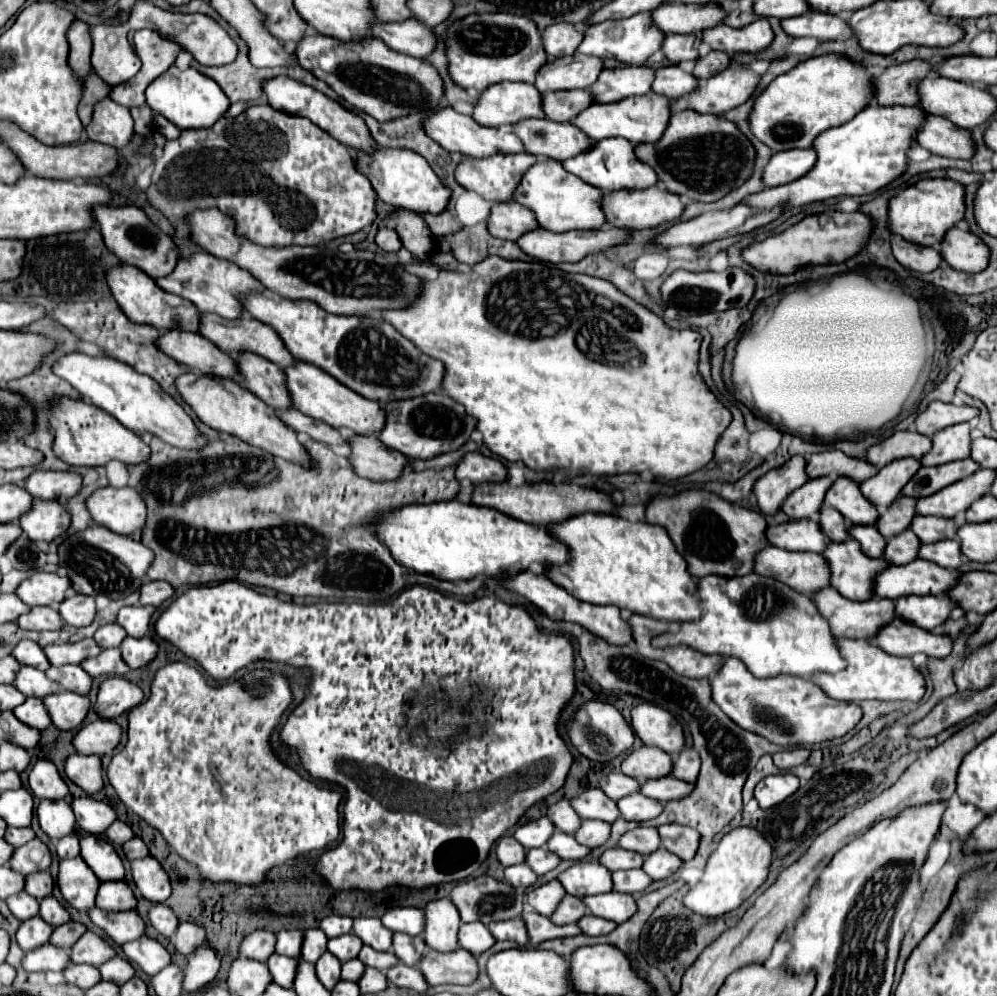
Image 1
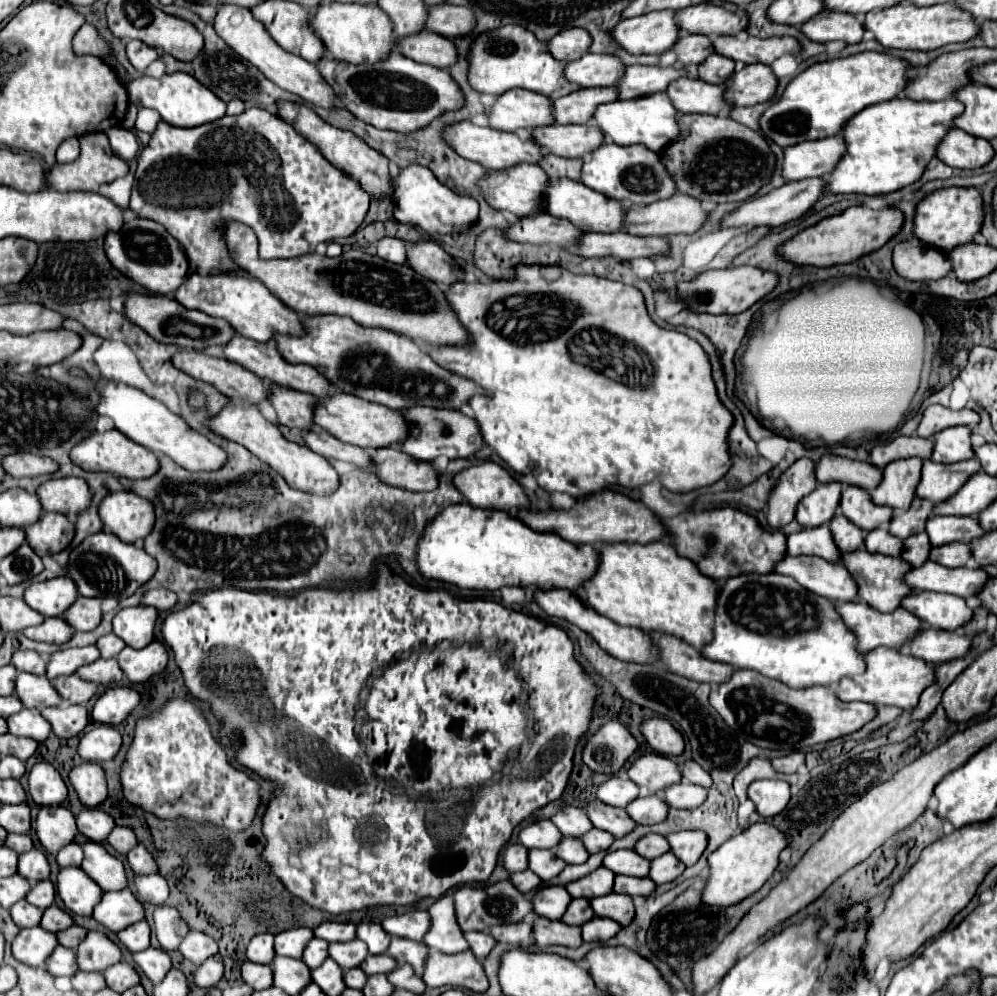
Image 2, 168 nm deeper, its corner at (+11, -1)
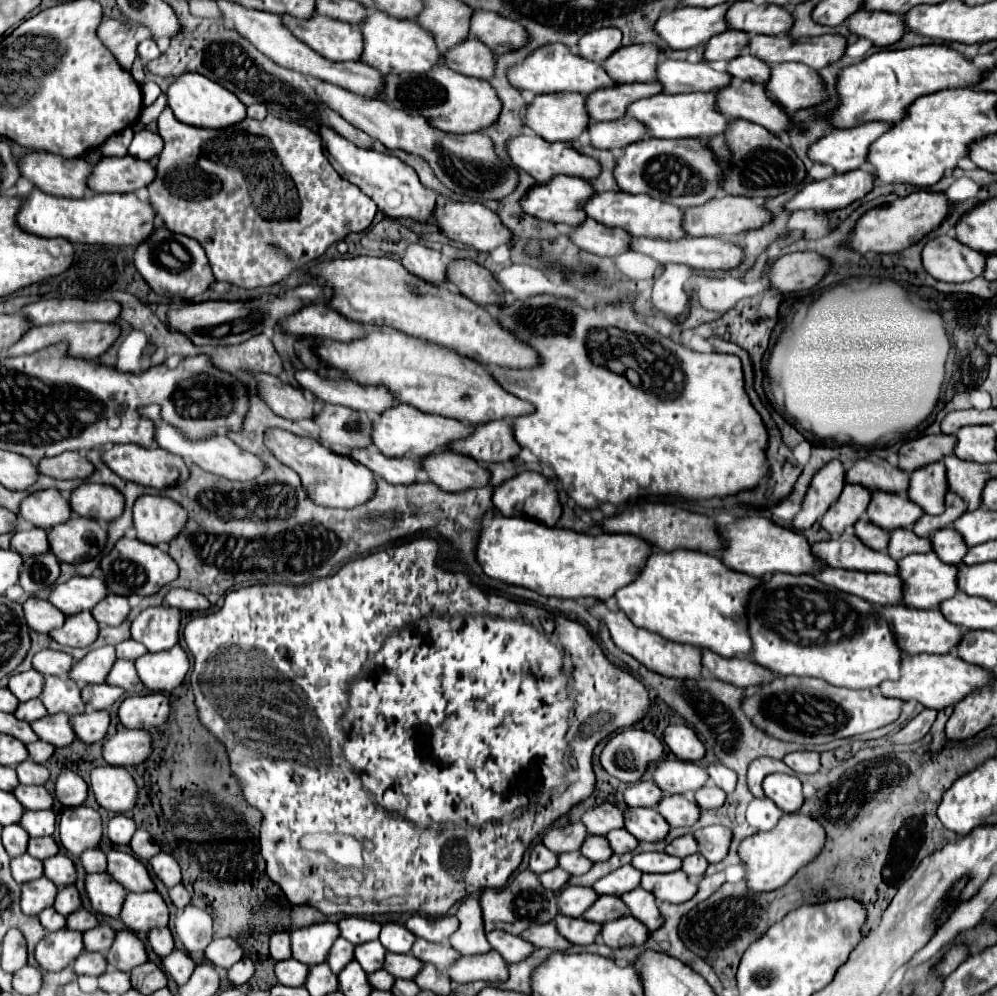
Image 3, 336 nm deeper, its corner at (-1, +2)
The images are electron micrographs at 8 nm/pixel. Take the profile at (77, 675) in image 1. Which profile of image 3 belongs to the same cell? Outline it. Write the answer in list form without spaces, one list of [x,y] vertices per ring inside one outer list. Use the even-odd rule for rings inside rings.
[[[82,683],[80,691],[82,691],[82,701],[90,709],[110,709],[112,703],[124,695],[120,687],[108,683]]]

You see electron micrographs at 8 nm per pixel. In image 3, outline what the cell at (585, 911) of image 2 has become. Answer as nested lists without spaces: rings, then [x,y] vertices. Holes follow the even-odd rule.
[[[602,895],[598,897],[598,901],[586,909],[586,913],[582,915],[586,921],[594,921],[594,923],[606,923],[606,921],[612,921],[616,917],[622,917],[626,915],[628,909],[626,905],[622,903],[620,897],[614,897],[614,895]]]

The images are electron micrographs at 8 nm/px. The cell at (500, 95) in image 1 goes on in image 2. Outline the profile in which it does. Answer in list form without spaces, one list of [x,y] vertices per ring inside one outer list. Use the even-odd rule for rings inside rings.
[[[510,90],[498,98],[490,110],[490,126],[516,132],[522,128],[542,128],[554,124],[552,100],[530,90]]]

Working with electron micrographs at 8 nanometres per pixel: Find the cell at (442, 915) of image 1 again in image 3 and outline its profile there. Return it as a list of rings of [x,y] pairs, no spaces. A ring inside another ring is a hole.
[[[470,895],[462,899],[456,917],[460,921],[460,927],[450,935],[448,941],[458,953],[476,955],[492,949],[490,943],[486,941],[486,933],[482,927],[482,911],[478,905],[478,895]]]

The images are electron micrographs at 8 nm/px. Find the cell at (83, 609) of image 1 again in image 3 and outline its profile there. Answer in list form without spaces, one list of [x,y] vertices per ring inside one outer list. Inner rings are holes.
[[[106,595],[94,609],[92,609],[92,617],[98,621],[98,623],[104,623],[104,625],[120,625],[126,615],[130,611],[130,605],[128,605],[128,599],[122,597],[122,595]]]

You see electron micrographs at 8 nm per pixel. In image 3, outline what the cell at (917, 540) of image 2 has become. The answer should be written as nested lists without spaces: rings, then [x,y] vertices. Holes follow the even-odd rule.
[[[946,527],[946,529],[938,529],[936,533],[930,535],[932,541],[932,551],[940,557],[942,563],[962,563],[962,553],[966,553],[966,545],[964,541],[960,541],[958,533],[954,533],[954,529]]]

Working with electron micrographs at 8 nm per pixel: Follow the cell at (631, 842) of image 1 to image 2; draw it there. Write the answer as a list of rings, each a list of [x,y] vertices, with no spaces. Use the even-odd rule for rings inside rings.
[[[648,834],[648,836],[644,836],[644,838],[636,844],[634,850],[636,850],[640,856],[644,856],[644,858],[654,860],[654,858],[666,854],[666,852],[670,850],[670,844],[668,844],[666,836],[660,836],[660,834]]]

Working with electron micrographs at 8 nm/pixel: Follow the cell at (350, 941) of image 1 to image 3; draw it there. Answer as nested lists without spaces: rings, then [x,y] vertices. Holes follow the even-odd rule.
[[[368,941],[368,943],[356,945],[354,949],[354,959],[362,965],[366,973],[378,971],[382,967],[384,955],[386,955],[386,949],[382,949],[380,941]]]

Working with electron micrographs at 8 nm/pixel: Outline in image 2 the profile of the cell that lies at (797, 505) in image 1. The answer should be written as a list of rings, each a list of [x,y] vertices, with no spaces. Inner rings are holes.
[[[840,482],[820,484],[812,494],[806,496],[806,500],[802,500],[798,504],[796,520],[804,528],[816,528],[816,526],[828,524],[832,520],[832,516],[836,514],[840,494],[842,494]]]

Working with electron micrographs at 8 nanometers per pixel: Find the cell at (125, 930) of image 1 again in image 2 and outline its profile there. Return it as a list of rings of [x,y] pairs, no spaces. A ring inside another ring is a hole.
[[[146,920],[136,922],[136,924],[128,926],[126,930],[118,932],[118,938],[130,952],[146,950],[150,946],[150,926]]]

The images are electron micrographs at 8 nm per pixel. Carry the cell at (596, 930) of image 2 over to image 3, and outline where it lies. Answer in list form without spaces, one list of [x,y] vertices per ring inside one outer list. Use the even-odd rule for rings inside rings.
[[[624,915],[620,919],[608,921],[602,925],[600,939],[608,947],[630,947],[630,945],[642,945],[646,941],[646,925],[642,925],[638,919],[632,915]]]

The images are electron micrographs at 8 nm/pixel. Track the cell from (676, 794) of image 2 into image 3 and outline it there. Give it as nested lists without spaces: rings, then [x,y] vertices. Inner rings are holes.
[[[708,783],[708,785],[700,787],[700,789],[694,793],[694,799],[696,799],[696,803],[698,803],[700,809],[716,809],[716,807],[720,807],[720,805],[724,803],[726,793],[724,793],[720,787]]]

